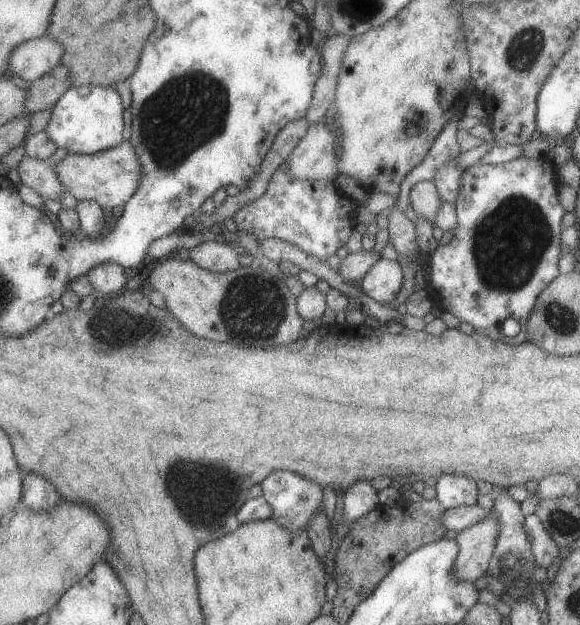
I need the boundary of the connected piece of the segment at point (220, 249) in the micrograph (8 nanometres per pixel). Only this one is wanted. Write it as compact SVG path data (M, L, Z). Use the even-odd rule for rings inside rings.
M206 241L188 250L189 259L209 272L232 271L239 267L241 252L225 241Z

